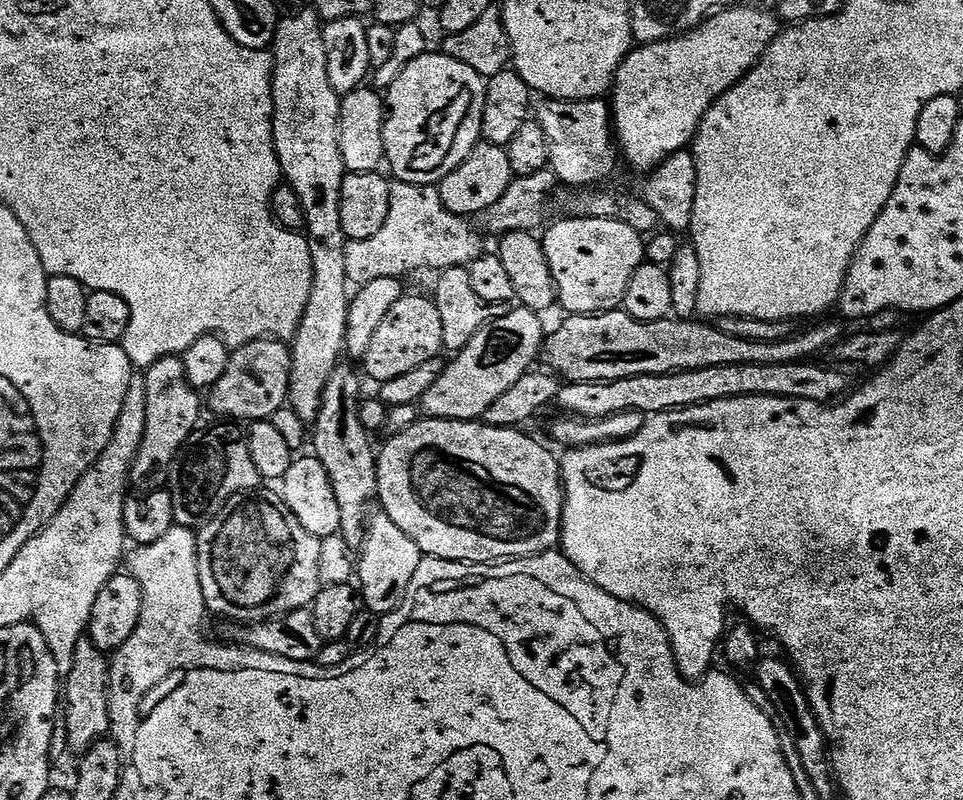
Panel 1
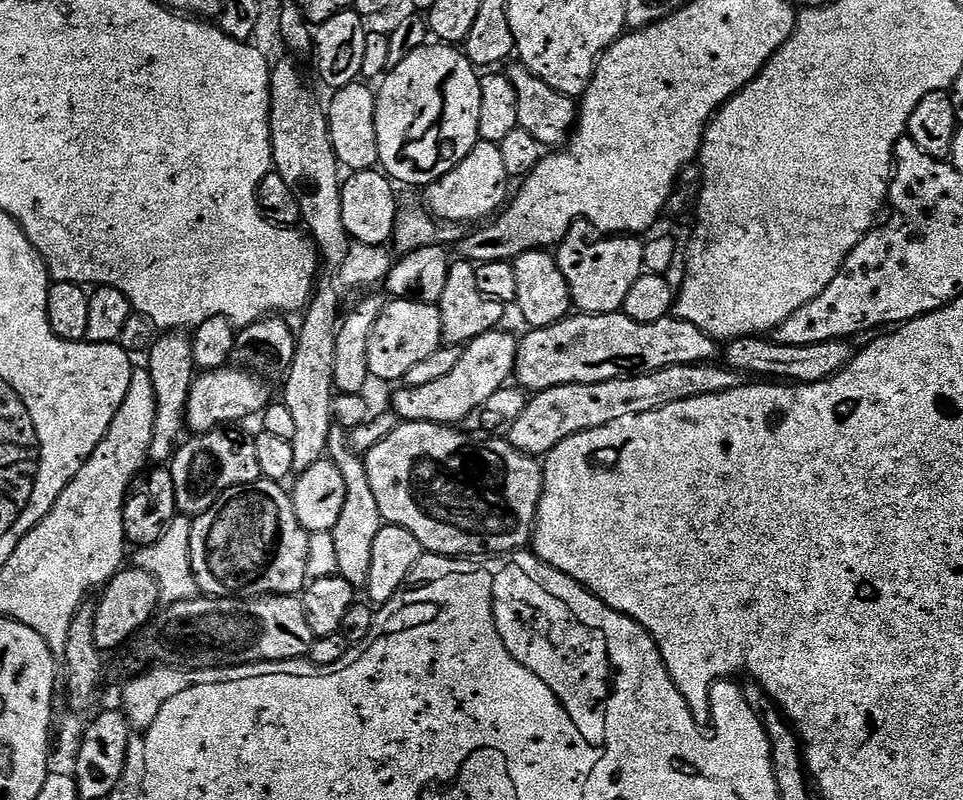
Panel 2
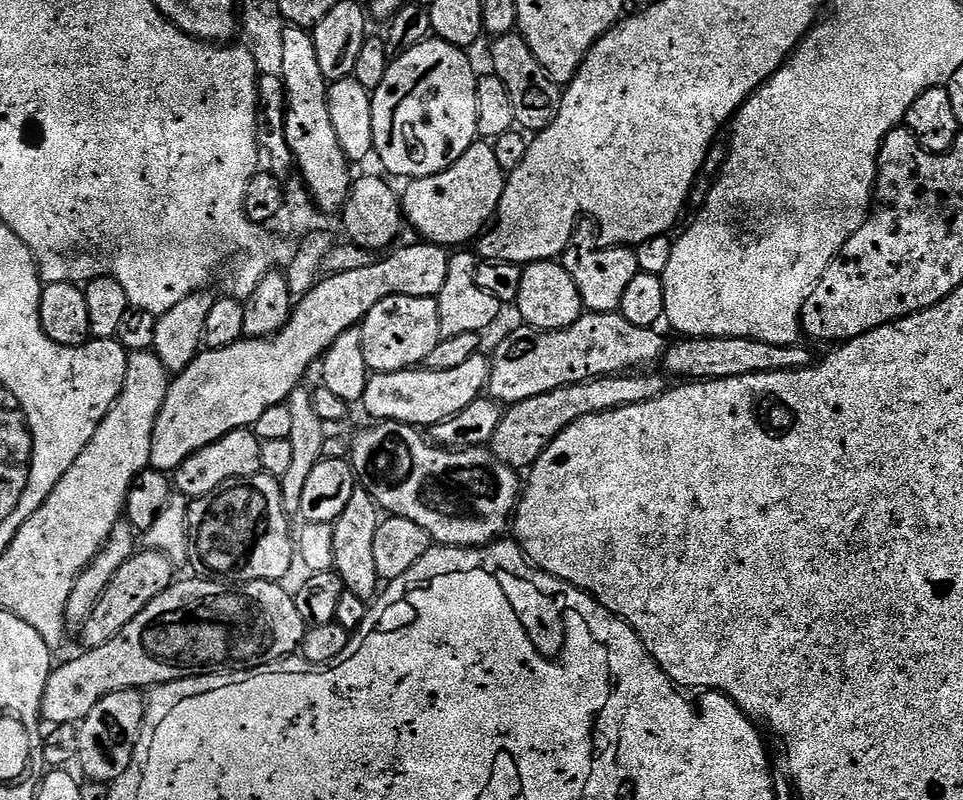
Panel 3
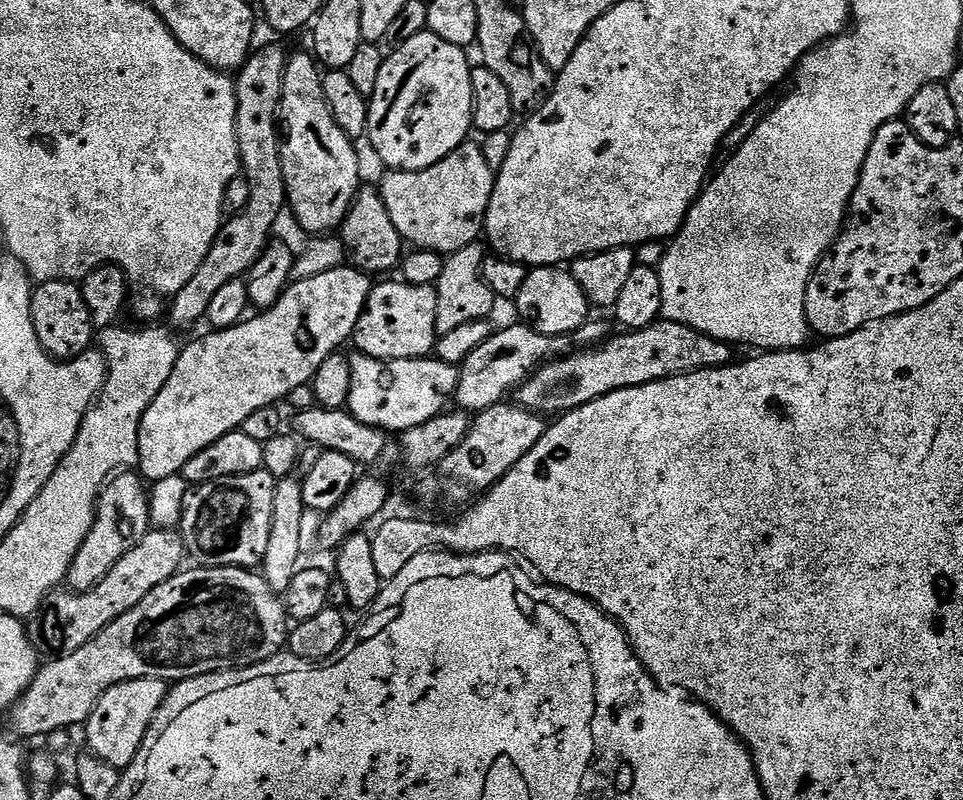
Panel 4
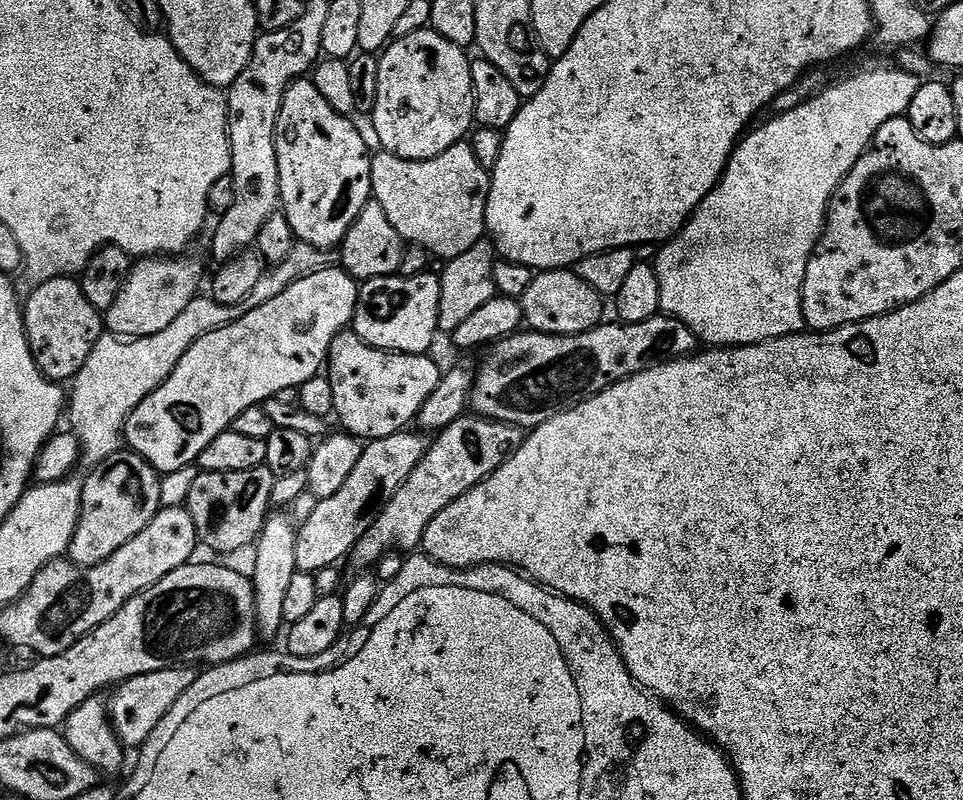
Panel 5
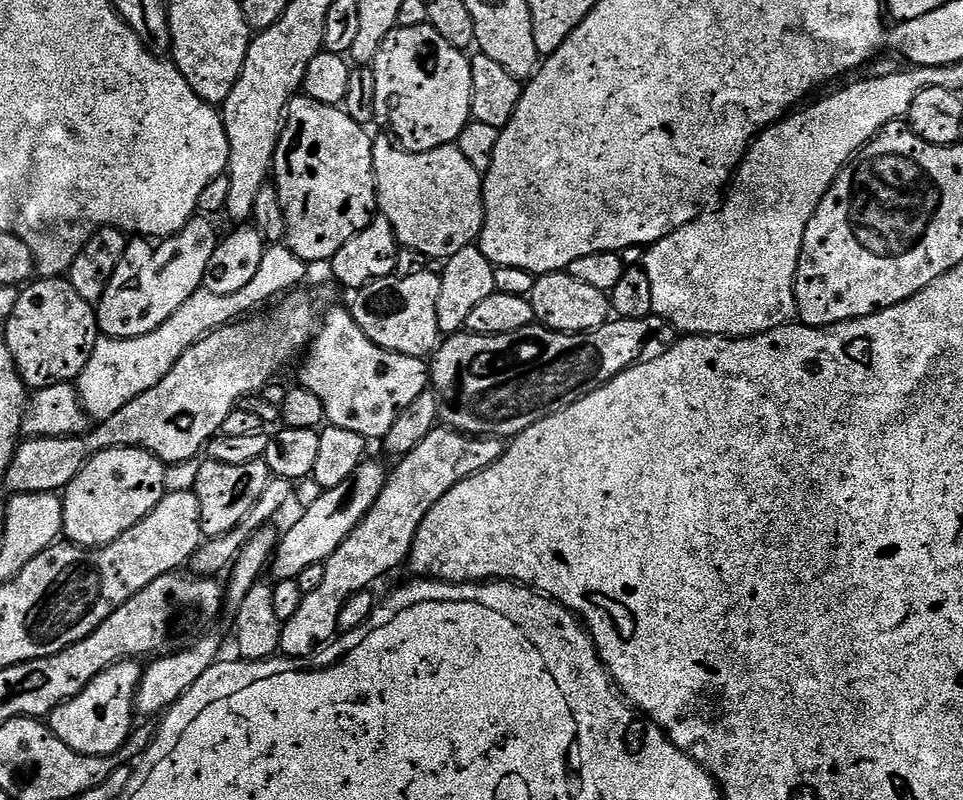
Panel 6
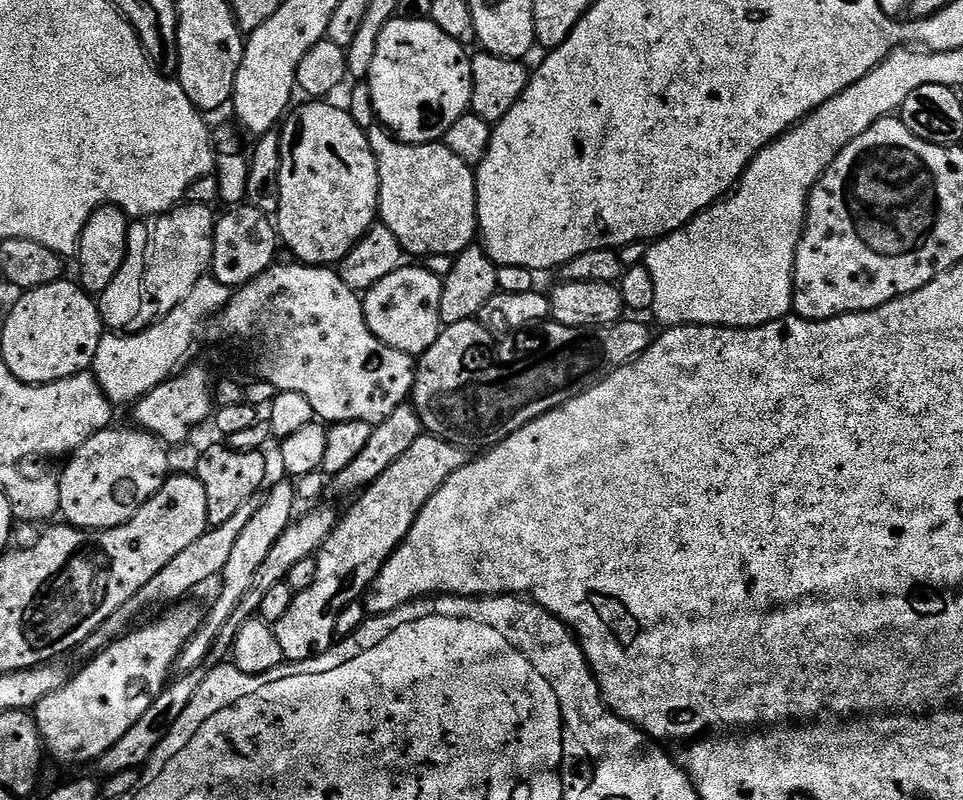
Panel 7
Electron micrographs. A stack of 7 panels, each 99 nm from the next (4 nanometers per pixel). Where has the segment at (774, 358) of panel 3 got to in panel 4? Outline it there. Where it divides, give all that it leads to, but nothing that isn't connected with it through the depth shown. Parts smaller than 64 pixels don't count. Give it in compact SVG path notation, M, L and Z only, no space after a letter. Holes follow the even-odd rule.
M661 318L650 326L628 330L620 335L624 336L613 335L595 346L576 350L580 352L572 350L541 364L516 389L515 403L527 412L538 412L545 418L552 418L586 406L611 392L665 380L667 376L725 368L734 360L733 345L673 320Z

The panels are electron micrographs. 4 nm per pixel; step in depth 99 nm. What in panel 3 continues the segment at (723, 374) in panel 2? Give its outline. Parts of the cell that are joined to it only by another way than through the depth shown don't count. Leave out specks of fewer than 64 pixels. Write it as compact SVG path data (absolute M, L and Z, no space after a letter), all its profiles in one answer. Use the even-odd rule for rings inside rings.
M650 370L646 376L640 374L617 374L614 376L597 376L594 380L584 380L580 384L568 384L565 388L555 388L541 396L526 398L522 402L511 405L501 415L498 430L490 445L490 451L497 460L517 470L527 470L578 418L586 418L595 412L609 412L615 408L625 408L638 402L646 402L658 398L666 391L665 377L659 371Z

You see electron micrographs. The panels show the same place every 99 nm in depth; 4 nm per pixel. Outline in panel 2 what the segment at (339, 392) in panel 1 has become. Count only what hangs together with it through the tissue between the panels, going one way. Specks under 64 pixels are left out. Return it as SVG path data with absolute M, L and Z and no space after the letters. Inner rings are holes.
M333 427L326 456L336 463L342 478L346 478L346 503L342 505L338 526L334 526L331 532L334 538L334 555L338 558L338 574L346 578L346 582L350 582L353 588L360 590L367 585L370 578L370 562L374 559L374 538L378 538L378 530L384 527L384 519L378 510L378 502L374 499L374 490L370 490L364 461L348 447L345 429Z

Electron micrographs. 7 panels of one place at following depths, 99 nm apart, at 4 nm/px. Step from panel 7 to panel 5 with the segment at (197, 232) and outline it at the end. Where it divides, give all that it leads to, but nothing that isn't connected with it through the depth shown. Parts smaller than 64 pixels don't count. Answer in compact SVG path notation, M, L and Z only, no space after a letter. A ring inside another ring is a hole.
M187 256L139 259L124 277L118 296L104 313L105 329L121 339L149 337L161 333L199 293L199 264Z

